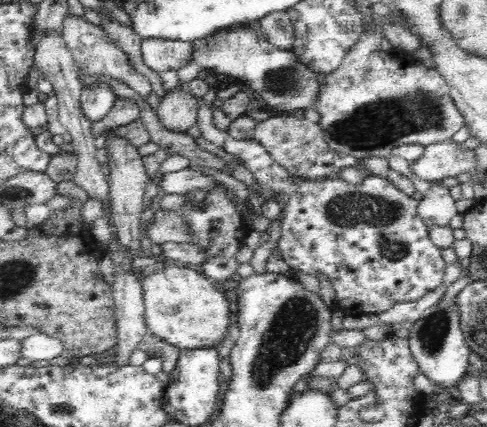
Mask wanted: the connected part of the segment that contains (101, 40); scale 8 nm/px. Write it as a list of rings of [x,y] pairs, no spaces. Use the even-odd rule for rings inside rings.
[[[68,14],[61,22],[63,37],[66,41],[68,50],[72,53],[75,61],[78,61],[82,73],[102,74],[124,80],[146,98],[152,92],[150,80],[140,74],[130,63],[126,53],[116,46],[113,40],[108,37],[100,26],[88,22],[84,16],[74,16]]]

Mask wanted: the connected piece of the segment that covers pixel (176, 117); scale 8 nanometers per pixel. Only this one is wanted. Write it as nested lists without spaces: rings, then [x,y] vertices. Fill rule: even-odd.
[[[179,84],[160,100],[157,115],[168,129],[185,133],[196,124],[198,110],[199,98]]]

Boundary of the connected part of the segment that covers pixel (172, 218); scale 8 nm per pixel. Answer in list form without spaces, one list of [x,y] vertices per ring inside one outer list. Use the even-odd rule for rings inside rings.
[[[154,212],[154,222],[148,225],[147,238],[152,244],[160,245],[168,242],[184,243],[188,242],[190,229],[188,225],[182,221],[178,212]]]

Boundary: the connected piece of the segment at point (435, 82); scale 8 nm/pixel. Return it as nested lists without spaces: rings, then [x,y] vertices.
[[[374,14],[376,32],[366,34],[348,50],[342,66],[324,78],[320,86],[315,108],[320,114],[318,126],[330,147],[342,155],[354,158],[371,156],[388,157],[392,148],[402,144],[421,144],[424,147],[450,141],[464,126],[463,116],[457,111],[449,84],[436,68],[428,68],[416,61],[416,57],[390,44],[379,28],[379,15]]]

